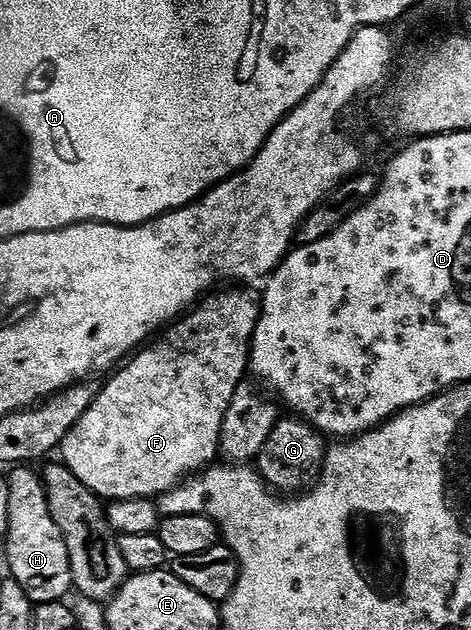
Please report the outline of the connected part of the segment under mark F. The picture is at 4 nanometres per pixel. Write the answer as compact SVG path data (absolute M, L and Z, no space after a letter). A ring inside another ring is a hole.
M221 289L221 292L219 291L210 294L192 313L186 314L180 321L174 322L156 341L150 342L144 349L138 350L112 376L114 379L102 391L98 390L94 394L93 404L87 409L87 413L83 413L83 417L79 417L79 421L73 426L71 433L67 433L67 437L62 441L59 455L65 466L71 469L71 473L75 473L75 477L79 477L79 481L83 481L83 485L87 485L87 489L91 489L93 495L97 495L103 501L153 499L154 497L166 495L168 491L172 491L186 477L206 470L216 460L213 458L218 458L221 446L221 426L225 420L227 409L231 405L231 397L235 397L235 389L239 389L239 385L250 370L253 334L257 328L257 322L261 319L261 299L249 292L252 290Z

